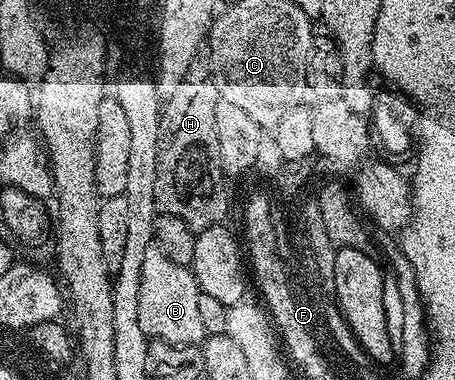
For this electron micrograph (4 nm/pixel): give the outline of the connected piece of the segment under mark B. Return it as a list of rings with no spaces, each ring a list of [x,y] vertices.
[[[151,246],[146,250],[138,295],[138,317],[147,337],[164,340],[168,344],[199,345],[206,336],[202,318],[198,315],[200,294],[200,286],[191,267],[170,262],[170,258],[158,247]]]

